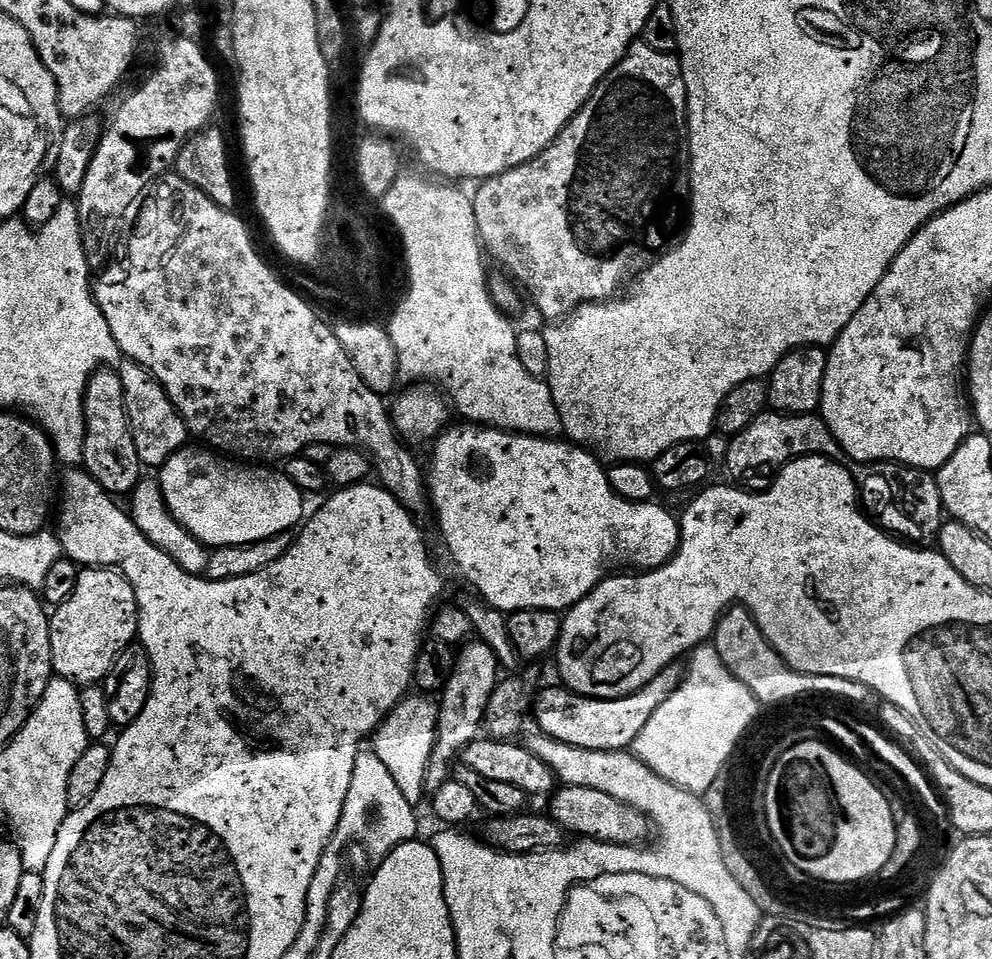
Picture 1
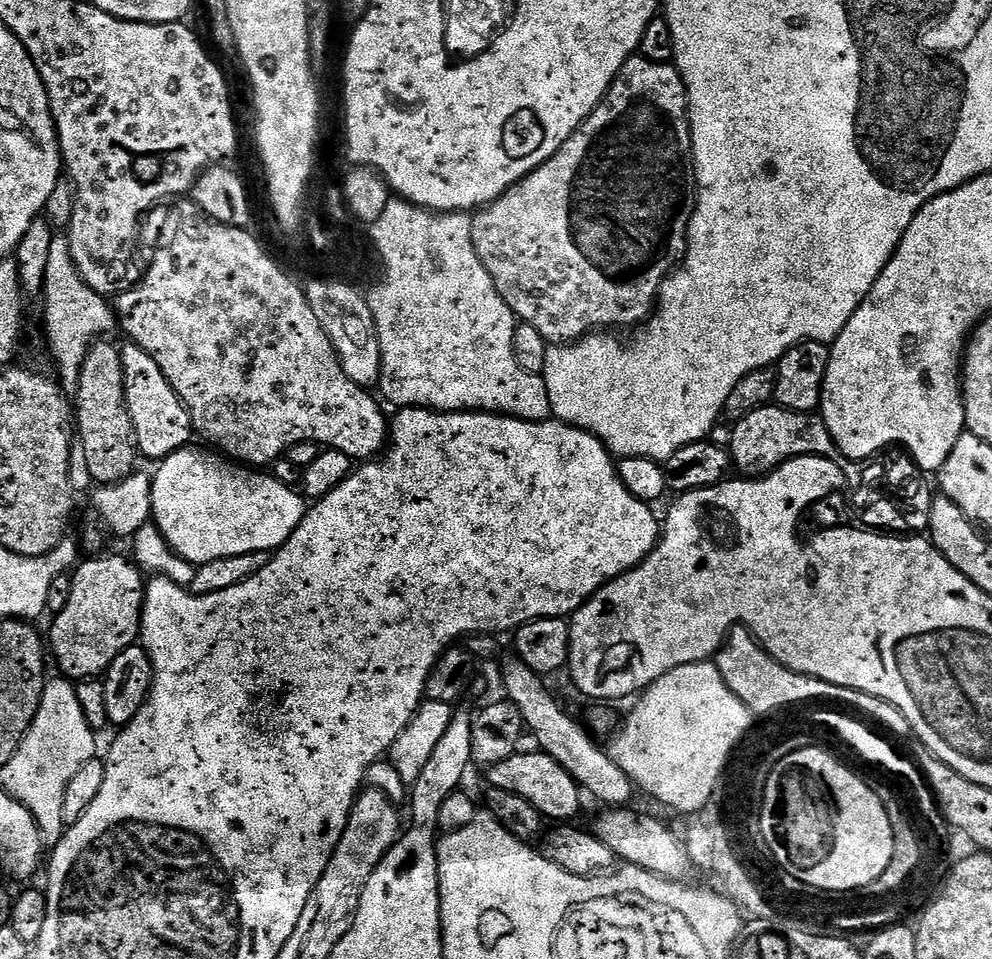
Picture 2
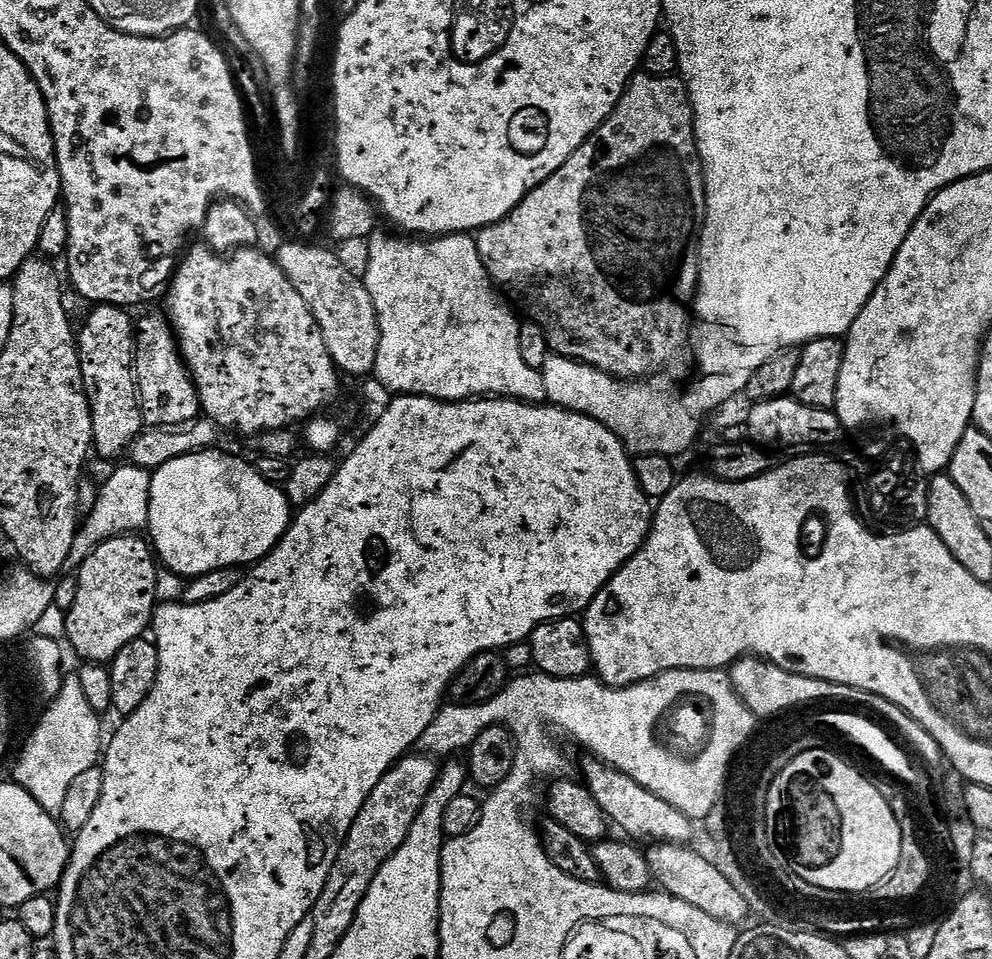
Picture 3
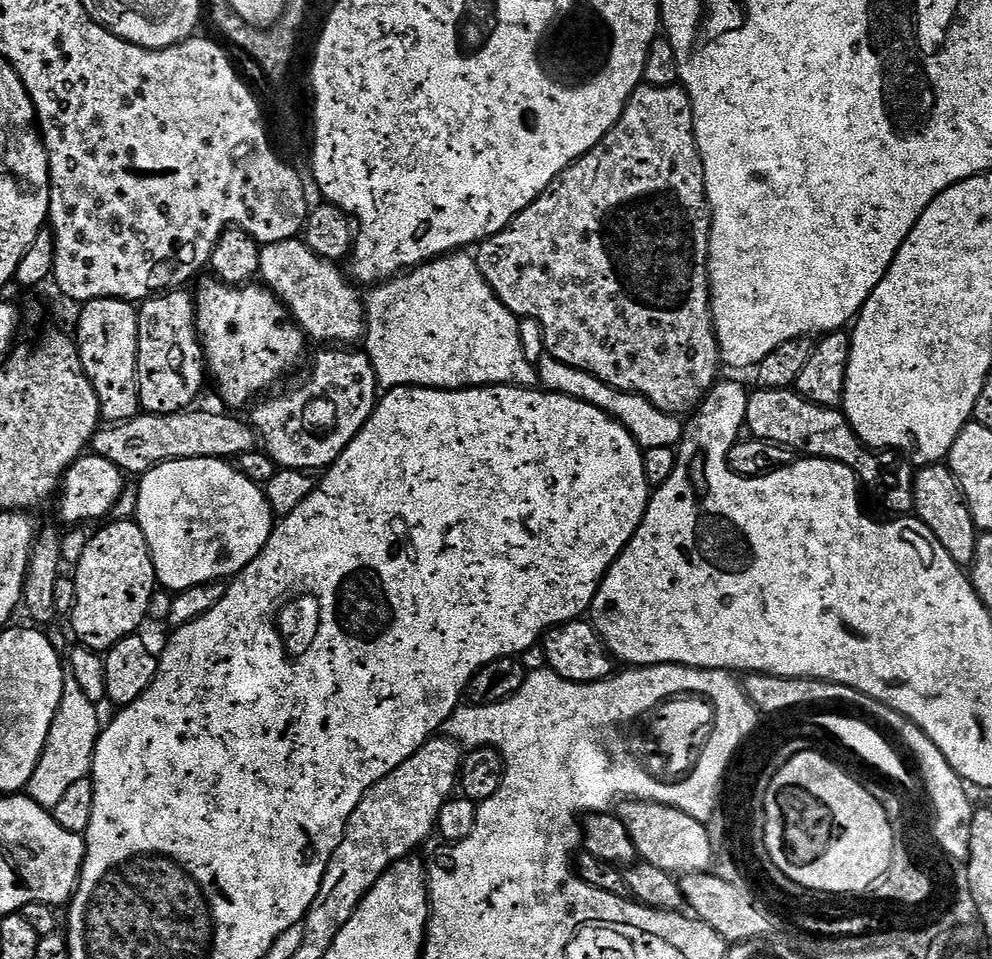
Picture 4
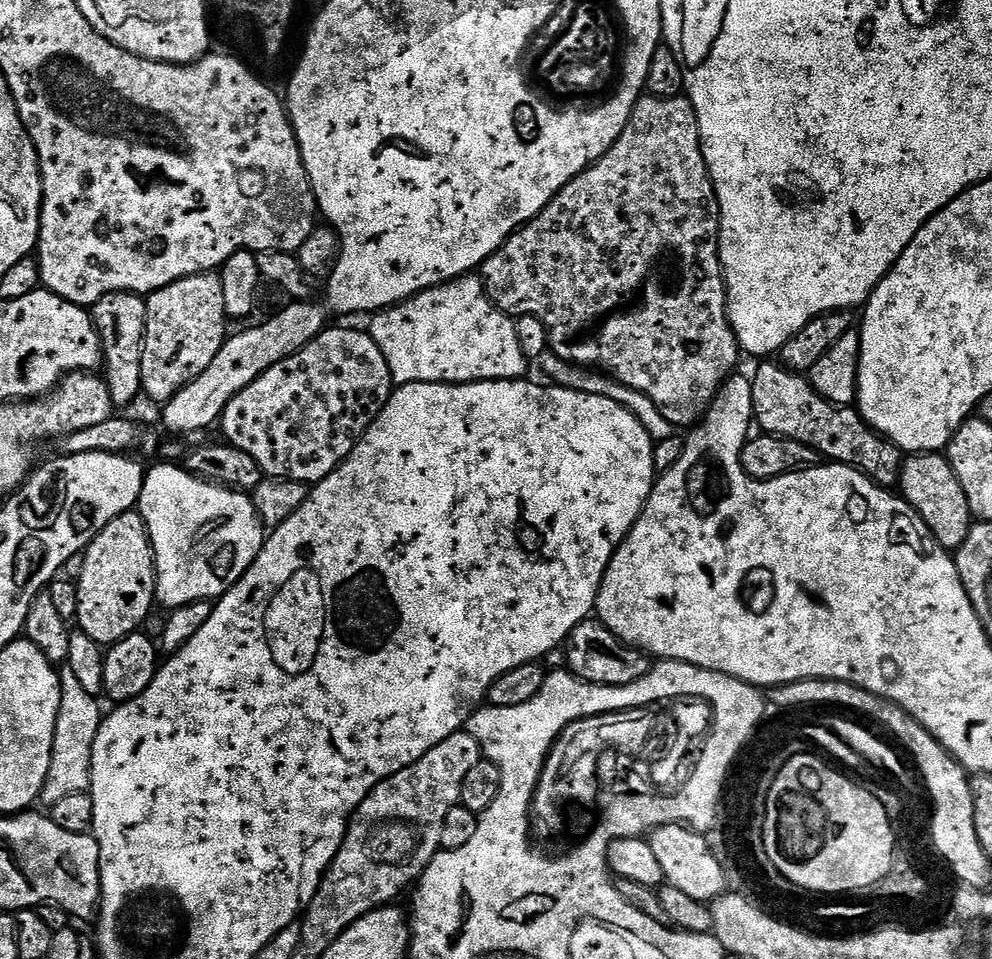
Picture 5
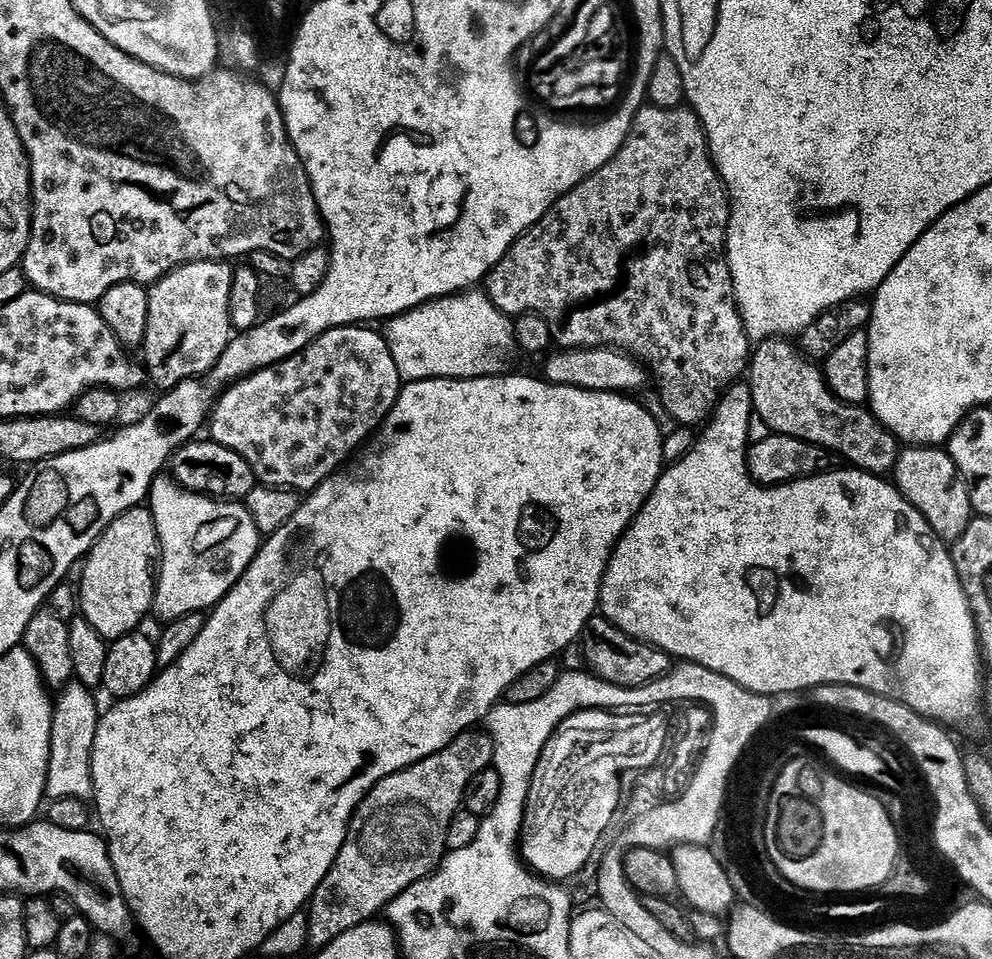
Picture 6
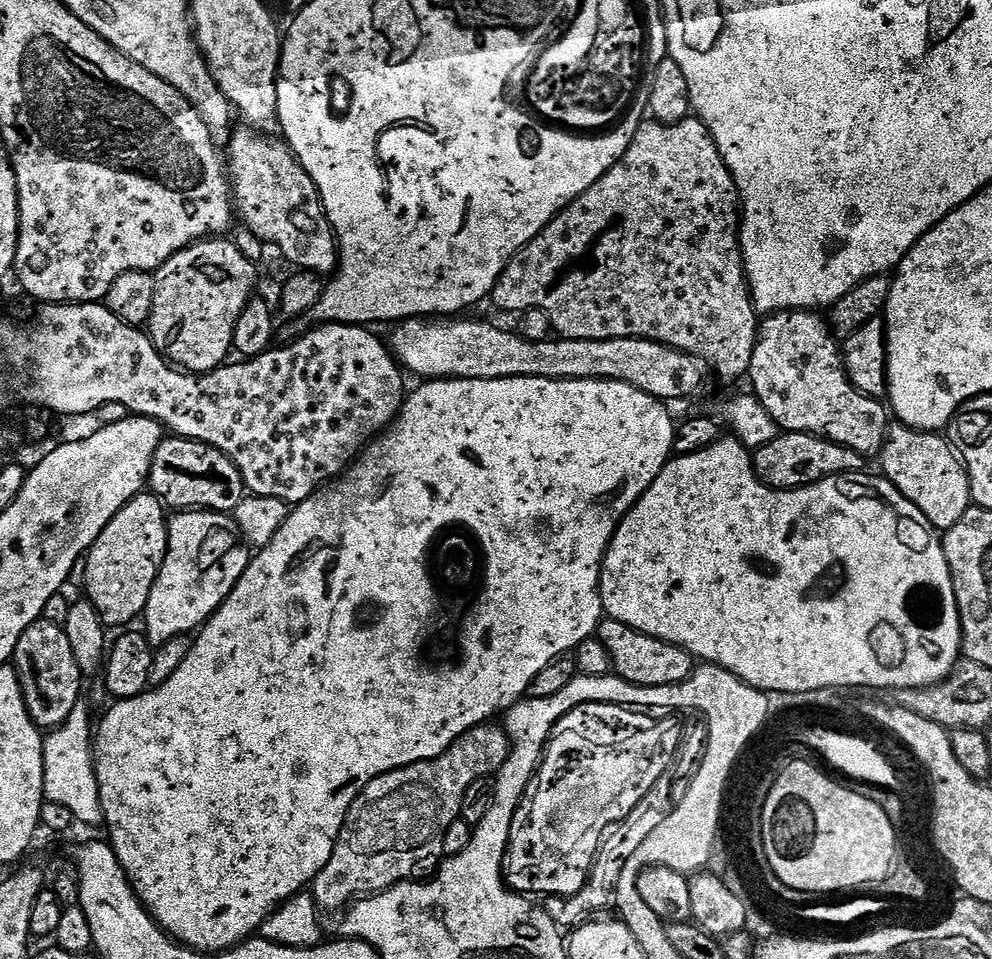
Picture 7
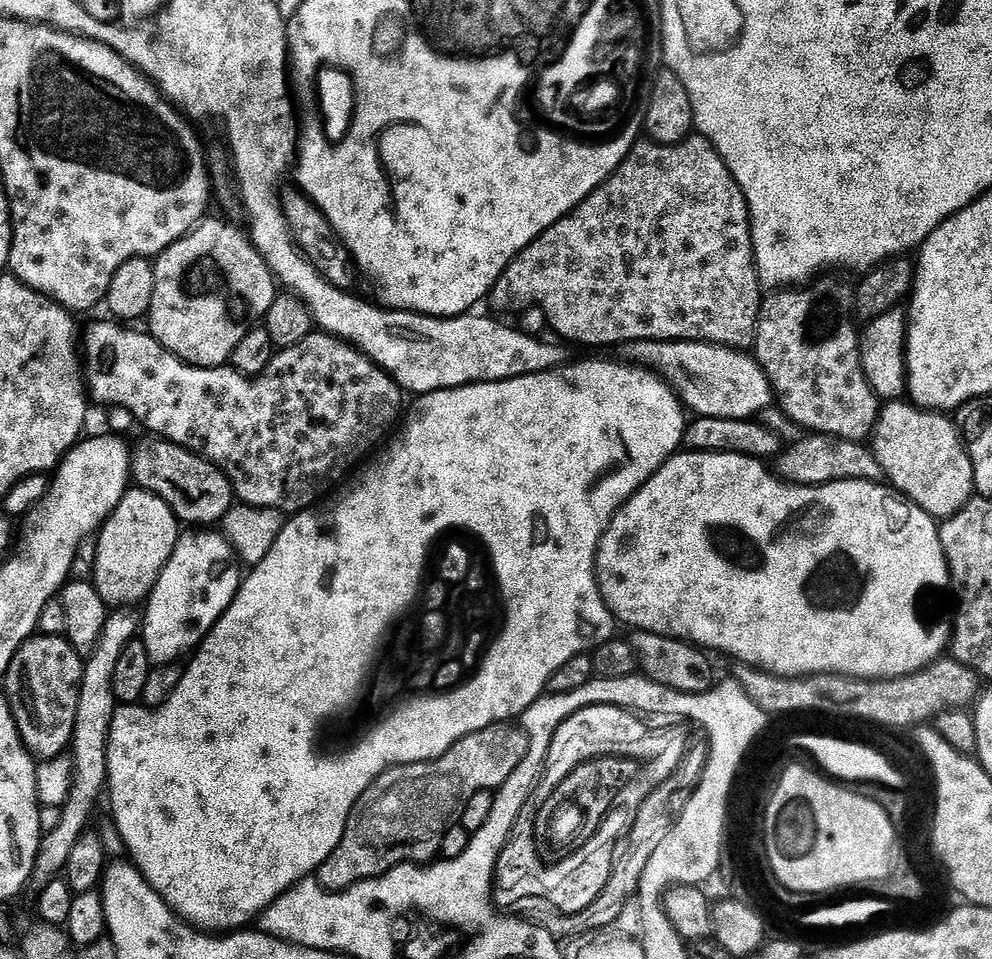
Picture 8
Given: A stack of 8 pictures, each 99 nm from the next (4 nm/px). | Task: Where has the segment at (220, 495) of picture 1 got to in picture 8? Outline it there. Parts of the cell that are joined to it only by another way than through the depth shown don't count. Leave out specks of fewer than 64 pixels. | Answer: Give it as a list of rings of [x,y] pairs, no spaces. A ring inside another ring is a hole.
[[[188,530],[181,535],[166,566],[160,571],[152,593],[147,598],[148,609],[142,612],[142,639],[153,665],[164,666],[160,664],[168,664],[179,656],[187,657],[189,653],[199,648],[208,631],[216,625],[218,618],[228,609],[230,602],[236,596],[236,589],[240,587],[241,573],[228,572],[228,563],[233,563],[233,560],[232,547],[228,545],[228,539],[219,531]]]

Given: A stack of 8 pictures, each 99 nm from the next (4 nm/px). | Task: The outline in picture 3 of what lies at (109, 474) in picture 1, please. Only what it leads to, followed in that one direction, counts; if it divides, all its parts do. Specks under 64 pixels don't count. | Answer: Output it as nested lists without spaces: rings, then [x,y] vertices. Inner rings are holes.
[[[97,304],[78,328],[80,369],[84,393],[92,411],[92,447],[104,460],[123,457],[129,445],[145,427],[140,413],[134,375],[134,320],[123,307]]]

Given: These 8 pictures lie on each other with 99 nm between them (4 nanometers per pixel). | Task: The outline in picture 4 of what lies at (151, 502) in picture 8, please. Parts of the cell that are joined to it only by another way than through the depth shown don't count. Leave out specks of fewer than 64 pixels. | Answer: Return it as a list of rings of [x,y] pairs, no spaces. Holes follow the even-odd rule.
[[[113,519],[112,524],[105,523],[92,536],[92,541],[84,548],[80,561],[76,564],[74,579],[76,581],[76,604],[70,613],[72,628],[81,645],[93,650],[107,650],[113,648],[119,640],[139,633],[140,623],[148,620],[148,607],[151,598],[158,591],[156,571],[152,555],[146,542],[146,534],[142,534],[135,519]]]

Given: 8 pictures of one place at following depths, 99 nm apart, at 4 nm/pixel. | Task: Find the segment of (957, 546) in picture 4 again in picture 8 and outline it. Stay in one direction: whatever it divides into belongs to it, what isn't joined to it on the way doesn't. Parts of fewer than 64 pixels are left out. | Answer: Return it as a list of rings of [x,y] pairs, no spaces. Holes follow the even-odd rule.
[[[911,402],[885,403],[877,415],[876,426],[870,433],[870,447],[886,480],[888,476],[887,483],[905,500],[917,504],[933,518],[952,516],[973,499],[976,492],[974,466],[970,462],[970,454],[959,427],[945,413],[917,408]]]

